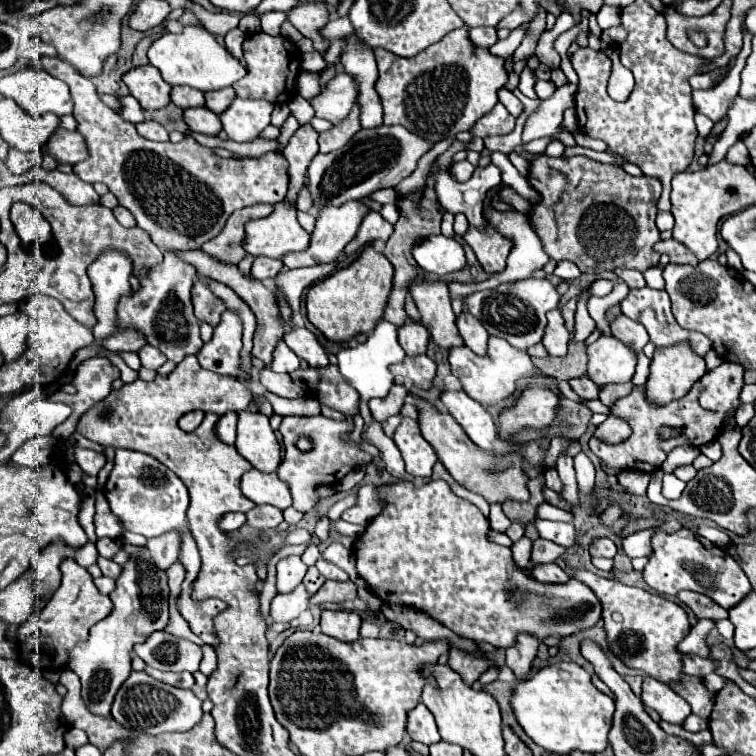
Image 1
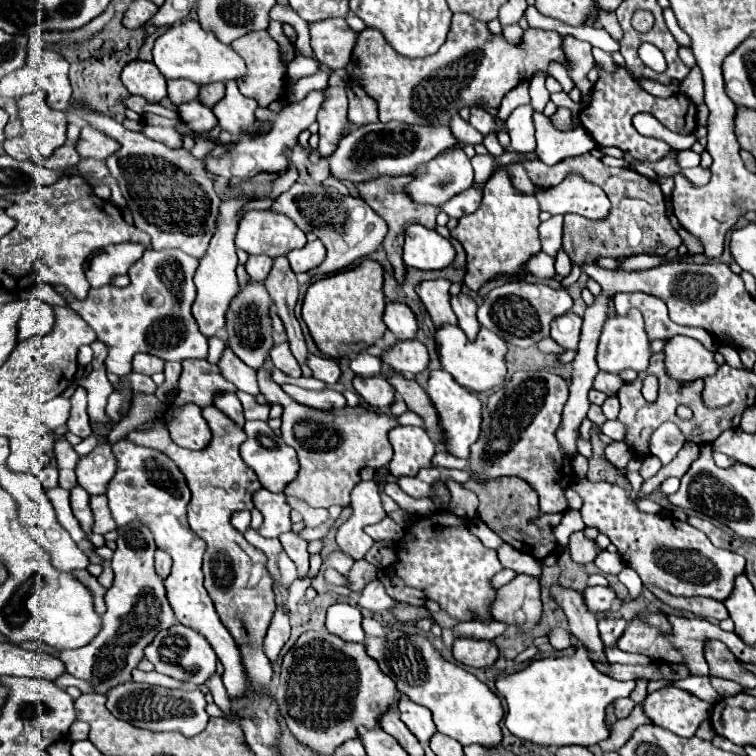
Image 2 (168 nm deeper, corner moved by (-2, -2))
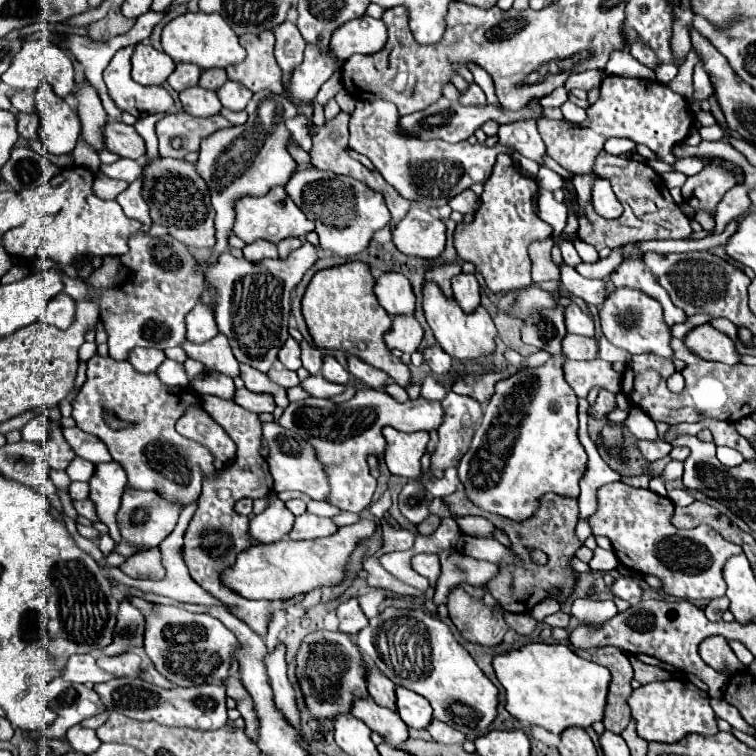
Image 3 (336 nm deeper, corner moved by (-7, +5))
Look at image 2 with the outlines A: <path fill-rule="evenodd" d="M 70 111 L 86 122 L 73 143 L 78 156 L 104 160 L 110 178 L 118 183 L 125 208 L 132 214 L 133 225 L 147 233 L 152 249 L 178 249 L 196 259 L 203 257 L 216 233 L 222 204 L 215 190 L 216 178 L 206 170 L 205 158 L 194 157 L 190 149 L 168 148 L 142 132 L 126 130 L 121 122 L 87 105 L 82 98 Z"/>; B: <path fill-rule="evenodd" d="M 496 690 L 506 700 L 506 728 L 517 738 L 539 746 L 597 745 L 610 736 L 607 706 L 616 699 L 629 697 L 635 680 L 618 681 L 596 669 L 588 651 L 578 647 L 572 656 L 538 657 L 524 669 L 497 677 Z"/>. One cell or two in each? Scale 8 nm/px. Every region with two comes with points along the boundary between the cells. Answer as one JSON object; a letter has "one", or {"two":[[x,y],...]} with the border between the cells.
{"A":{"two":[[86,125],[108,135],[118,145],[112,153],[103,159]]},"B":"one"}

